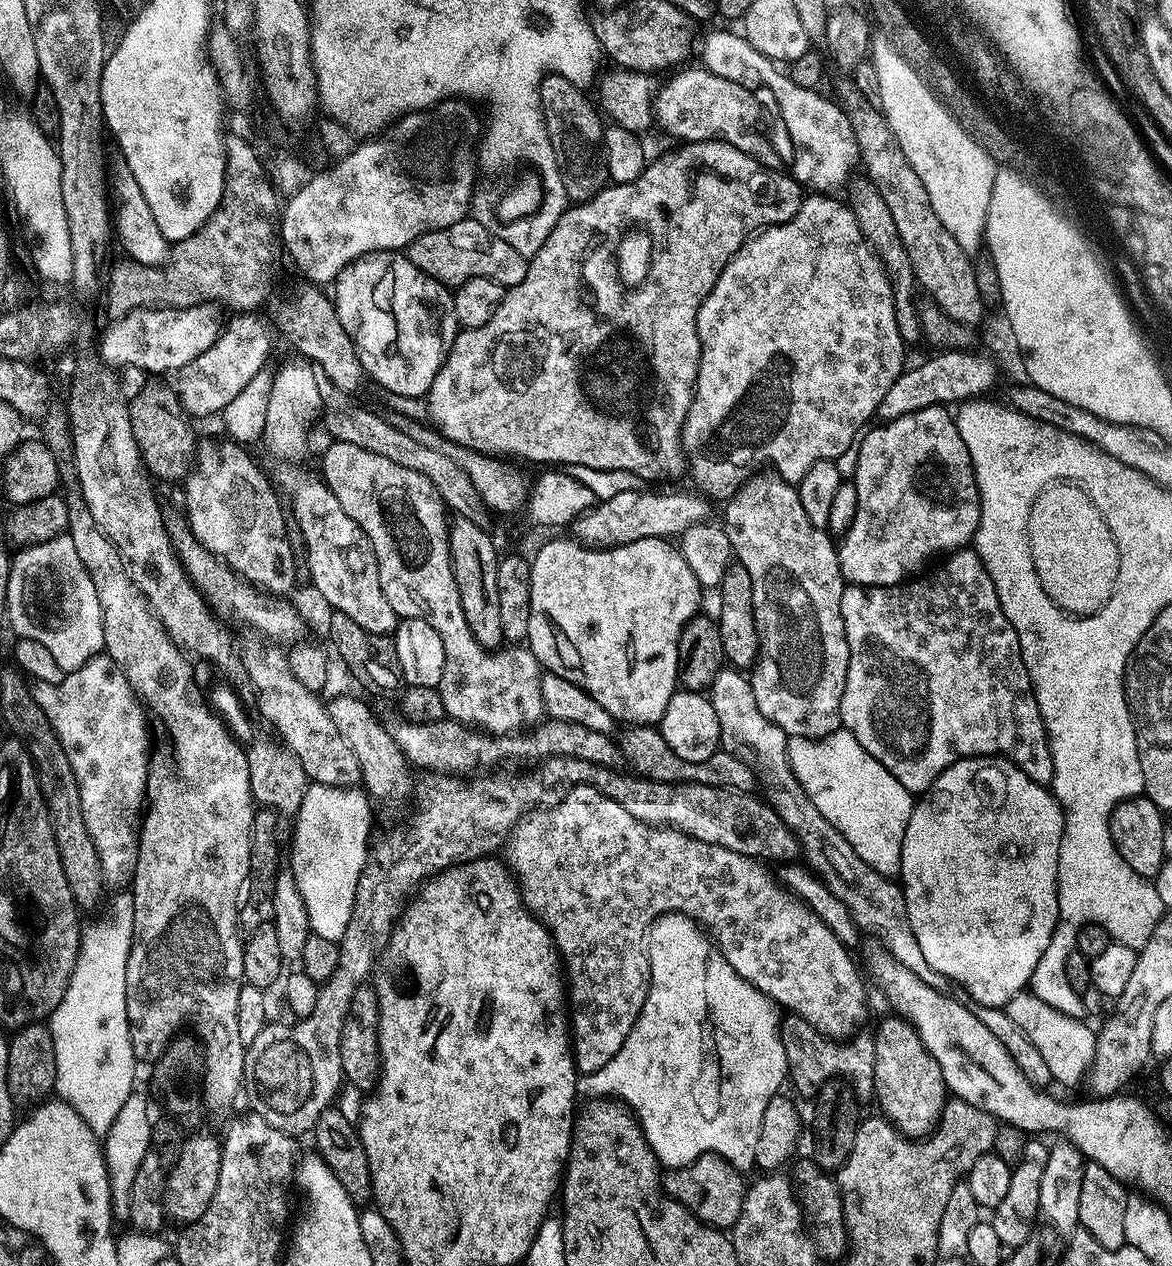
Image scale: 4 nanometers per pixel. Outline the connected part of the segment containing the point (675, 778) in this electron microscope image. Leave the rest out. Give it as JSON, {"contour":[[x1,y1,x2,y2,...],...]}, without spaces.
{"contour":[[636,726,628,730,624,740,622,739,622,756,625,761,629,760,632,763,633,768,631,769,646,780,657,780,667,784,705,784,715,788,730,788,747,793,751,793,752,787,757,787,758,784,756,773,752,771,749,764,723,750,715,752,710,758,706,758,706,762,686,762,686,758,678,758,678,754,674,754,674,750,670,750,670,746,666,746,666,738,662,738,660,729,656,726]]}

